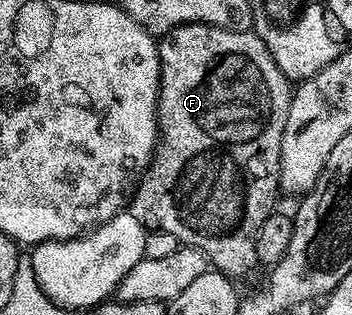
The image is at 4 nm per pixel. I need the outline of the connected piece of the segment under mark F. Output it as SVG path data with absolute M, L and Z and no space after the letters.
M185 24L174 28L158 40L158 57L162 63L162 77L158 91L158 147L154 150L154 158L149 168L137 181L129 201L128 210L148 230L168 230L168 234L176 234L179 245L187 248L199 248L206 255L207 261L225 276L239 278L246 276L254 267L259 267L257 256L257 238L264 222L275 211L274 199L280 196L280 146L284 138L284 126L288 122L288 110L292 95L291 81L276 66L272 54L264 46L264 42L253 30L249 32L233 32L227 28L217 28L207 24Z

